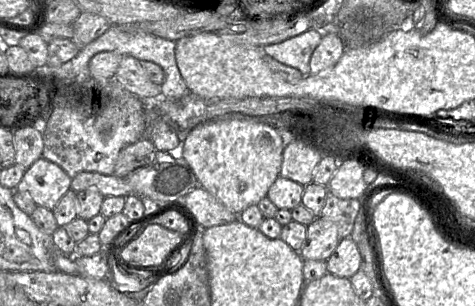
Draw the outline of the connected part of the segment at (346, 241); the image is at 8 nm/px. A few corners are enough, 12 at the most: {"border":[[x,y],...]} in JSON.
{"border":[[352,238],[339,241],[326,262],[328,273],[350,279],[361,255]]}

